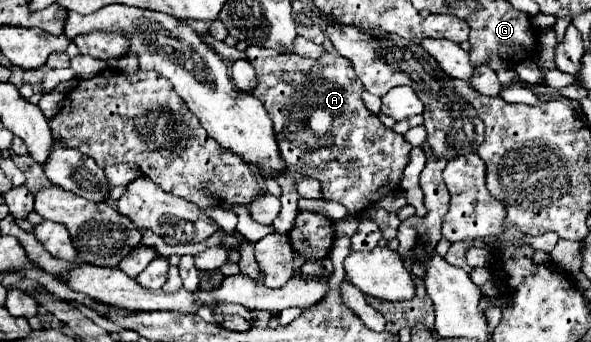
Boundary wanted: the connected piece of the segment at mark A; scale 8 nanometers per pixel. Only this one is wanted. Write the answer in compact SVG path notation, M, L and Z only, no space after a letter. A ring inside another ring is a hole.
M249 46L245 54L257 72L257 86L251 90L251 94L263 102L269 118L273 120L275 138L279 142L279 154L283 162L287 162L287 174L279 174L277 178L277 184L283 190L279 196L281 212L273 220L273 226L277 232L287 234L297 216L299 194L295 190L295 178L289 178L289 174L293 172L297 174L301 172L311 178L317 178L321 182L323 198L343 204L349 210L349 214L357 214L365 210L367 206L381 200L385 194L399 188L401 174L409 162L411 144L401 134L383 126L383 122L367 110L361 98L363 82L357 78L351 62L331 52L325 52L321 58L313 60L313 58L297 56L295 52L273 54L273 50L261 48L261 46ZM349 160L355 160L355 164L349 166L347 164Z

